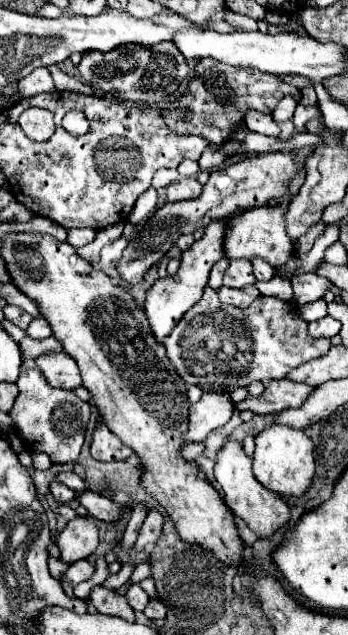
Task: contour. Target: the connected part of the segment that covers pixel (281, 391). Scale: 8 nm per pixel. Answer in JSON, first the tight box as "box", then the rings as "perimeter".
{"box":[235,379,315,415],"perimeter":[[[279,379],[279,381],[271,381],[265,391],[259,397],[251,397],[247,395],[245,401],[235,403],[237,411],[253,411],[253,413],[261,413],[261,415],[277,415],[283,409],[291,409],[291,407],[299,407],[305,397],[313,391],[315,387],[305,385],[305,383],[293,383],[289,379]]]}

